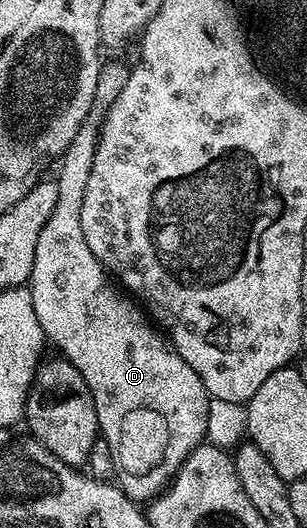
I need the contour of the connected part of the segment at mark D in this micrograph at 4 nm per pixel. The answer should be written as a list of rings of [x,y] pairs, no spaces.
[[[103,62],[99,66],[92,109],[57,164],[56,209],[44,223],[44,229],[36,241],[36,257],[28,286],[32,293],[32,309],[36,309],[36,321],[40,321],[40,329],[84,377],[92,393],[101,438],[110,443],[115,457],[117,486],[130,499],[153,501],[170,486],[174,474],[182,468],[183,461],[206,439],[212,400],[206,394],[196,369],[192,369],[192,365],[188,365],[188,361],[184,361],[184,357],[180,357],[180,353],[167,342],[163,332],[148,318],[147,312],[115,286],[102,262],[84,241],[84,229],[78,214],[80,205],[84,205],[88,173],[92,173],[92,161],[106,114],[112,109],[116,97],[120,97],[120,89],[124,89],[129,76],[130,67],[127,64]]]

